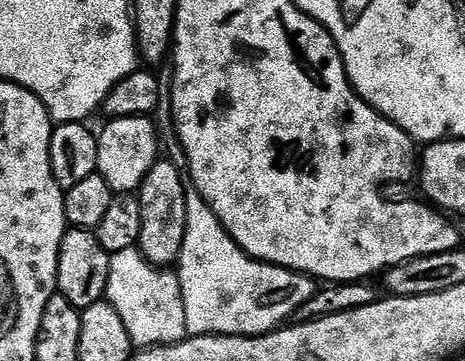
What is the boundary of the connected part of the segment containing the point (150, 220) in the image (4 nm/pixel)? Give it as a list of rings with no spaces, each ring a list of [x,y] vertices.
[[[165,158],[155,160],[137,193],[140,202],[140,238],[136,247],[150,265],[177,265],[178,255],[184,246],[184,230],[188,226],[187,181],[184,179],[183,169],[179,168]]]

